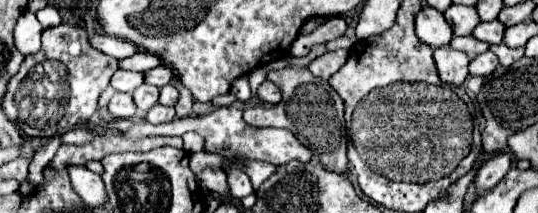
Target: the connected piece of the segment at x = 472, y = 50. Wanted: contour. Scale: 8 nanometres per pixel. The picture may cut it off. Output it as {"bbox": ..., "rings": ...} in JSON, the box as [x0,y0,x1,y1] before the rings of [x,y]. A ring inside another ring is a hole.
{"bbox":[450,35,490,57],"rings":[[[468,35],[468,37],[454,37],[454,39],[450,41],[450,47],[452,47],[452,49],[458,49],[458,51],[464,51],[464,53],[468,53],[470,57],[476,57],[476,55],[480,55],[480,53],[486,53],[486,51],[490,49],[490,45],[486,45],[484,41],[478,41],[478,39],[472,37],[472,35]]]}

